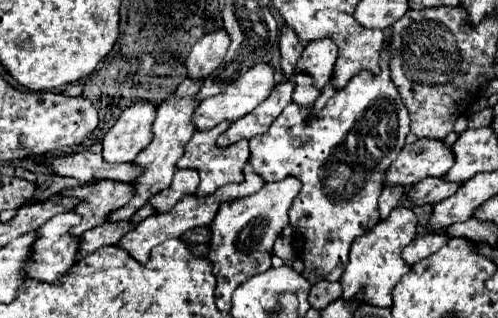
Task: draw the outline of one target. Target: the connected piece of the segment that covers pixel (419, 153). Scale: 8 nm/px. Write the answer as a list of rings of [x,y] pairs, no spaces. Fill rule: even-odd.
[[[418,138],[414,144],[406,144],[400,152],[400,156],[392,162],[392,168],[388,168],[388,176],[384,184],[402,184],[412,186],[428,176],[444,176],[454,164],[454,152],[444,140],[434,138]]]

